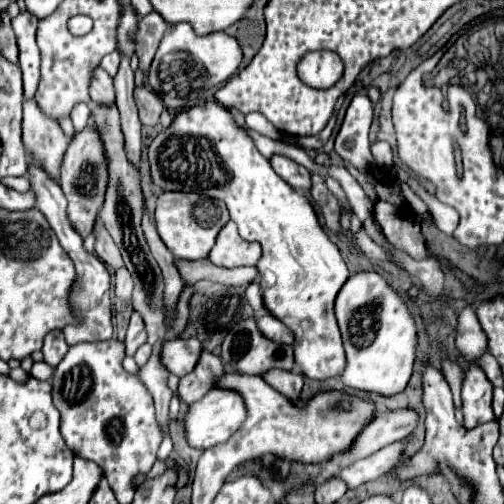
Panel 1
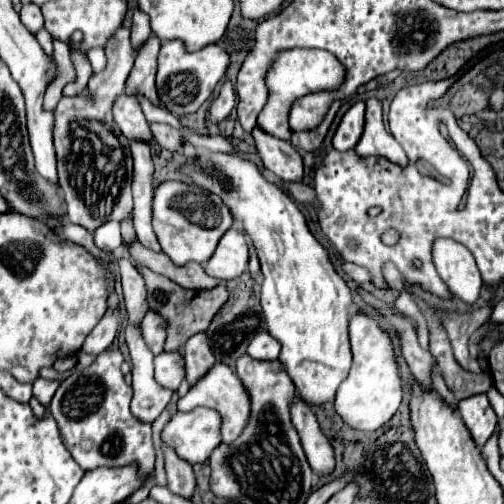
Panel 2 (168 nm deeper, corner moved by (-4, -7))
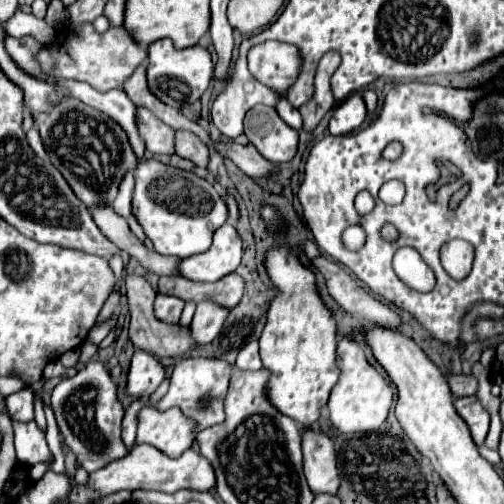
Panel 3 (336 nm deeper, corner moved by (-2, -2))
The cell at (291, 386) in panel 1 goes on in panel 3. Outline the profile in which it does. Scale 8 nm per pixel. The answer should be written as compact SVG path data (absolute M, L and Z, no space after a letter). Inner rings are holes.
M315 429L301 431L303 443L303 467L305 477L313 493L337 493L339 473L337 473L337 455L333 441Z

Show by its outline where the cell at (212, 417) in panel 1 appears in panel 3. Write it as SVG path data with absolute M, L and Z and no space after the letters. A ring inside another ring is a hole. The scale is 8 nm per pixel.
M143 407L143 413L139 413L137 443L149 443L169 457L179 457L193 447L197 439L195 429L195 419L187 417L179 407L167 411Z

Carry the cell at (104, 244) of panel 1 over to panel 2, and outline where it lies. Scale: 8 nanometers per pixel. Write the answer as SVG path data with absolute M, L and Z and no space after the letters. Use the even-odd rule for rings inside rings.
M119 258L119 274L129 320L133 320L133 324L141 328L141 316L145 316L145 312L149 310L149 304L145 302L145 280L129 258Z

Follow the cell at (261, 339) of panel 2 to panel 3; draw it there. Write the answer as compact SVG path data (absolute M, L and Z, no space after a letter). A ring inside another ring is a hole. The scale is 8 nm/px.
M259 341L247 343L247 345L239 351L235 365L237 365L239 369L251 369L251 371L261 369L263 363L261 363L261 357L259 357Z

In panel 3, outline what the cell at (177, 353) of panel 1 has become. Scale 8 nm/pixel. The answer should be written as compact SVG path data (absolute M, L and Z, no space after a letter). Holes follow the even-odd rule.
M137 349L127 377L127 391L133 397L149 397L163 383L165 377L165 365L159 359L155 359L155 355Z

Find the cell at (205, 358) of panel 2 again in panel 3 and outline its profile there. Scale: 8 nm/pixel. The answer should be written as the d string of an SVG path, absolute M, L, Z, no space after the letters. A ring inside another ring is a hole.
M197 303L197 311L191 323L191 337L197 345L205 345L211 343L221 327L223 327L223 319L227 317L227 309L215 305L215 303Z

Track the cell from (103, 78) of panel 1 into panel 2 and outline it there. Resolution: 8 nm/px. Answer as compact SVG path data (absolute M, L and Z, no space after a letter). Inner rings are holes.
M131 96L117 98L117 102L113 104L113 116L115 116L117 126L129 140L139 140L139 142L149 142L149 144L153 142L149 122L145 120L137 98L131 98Z

